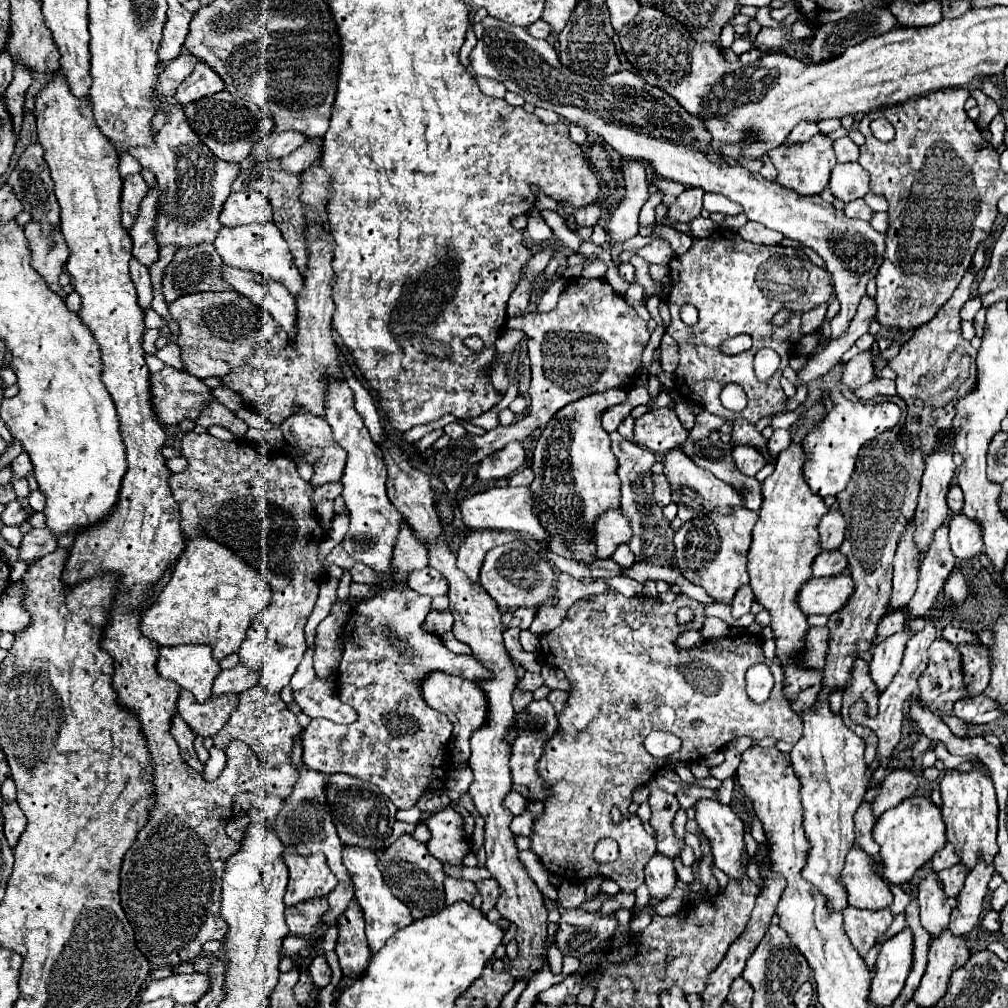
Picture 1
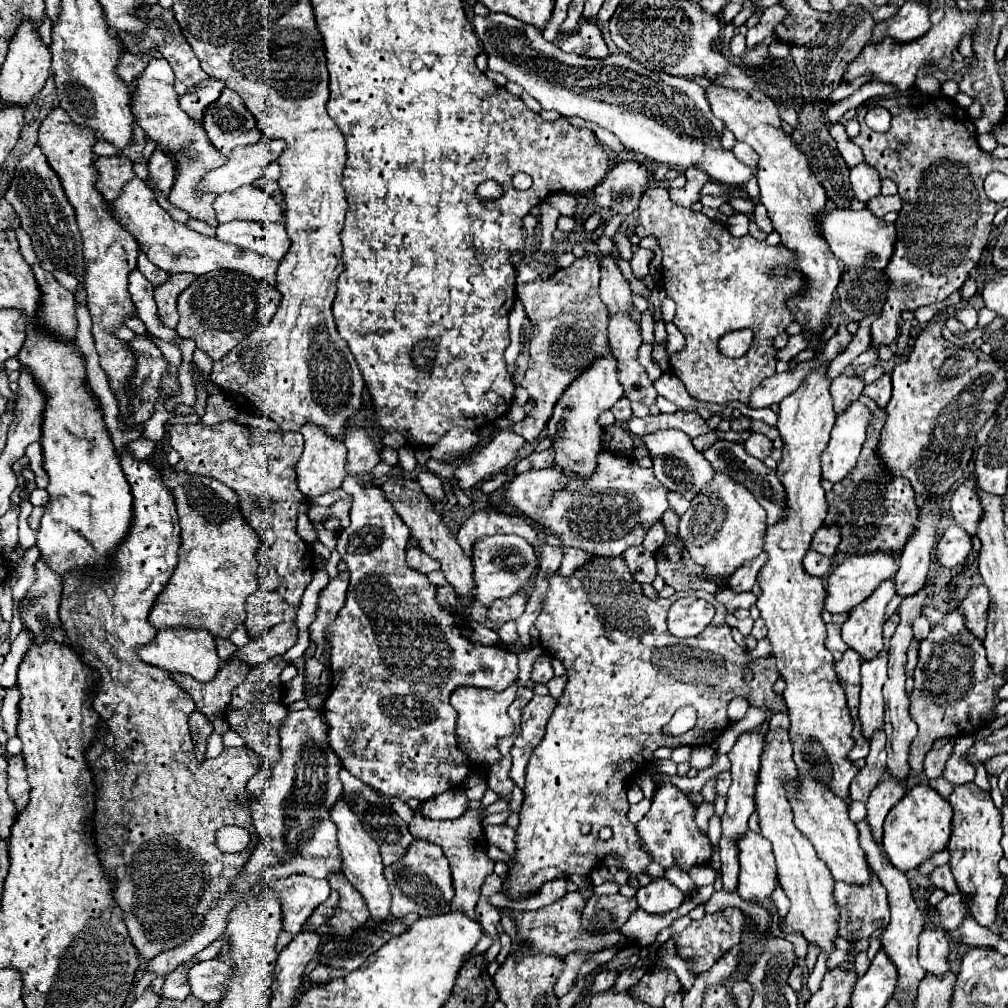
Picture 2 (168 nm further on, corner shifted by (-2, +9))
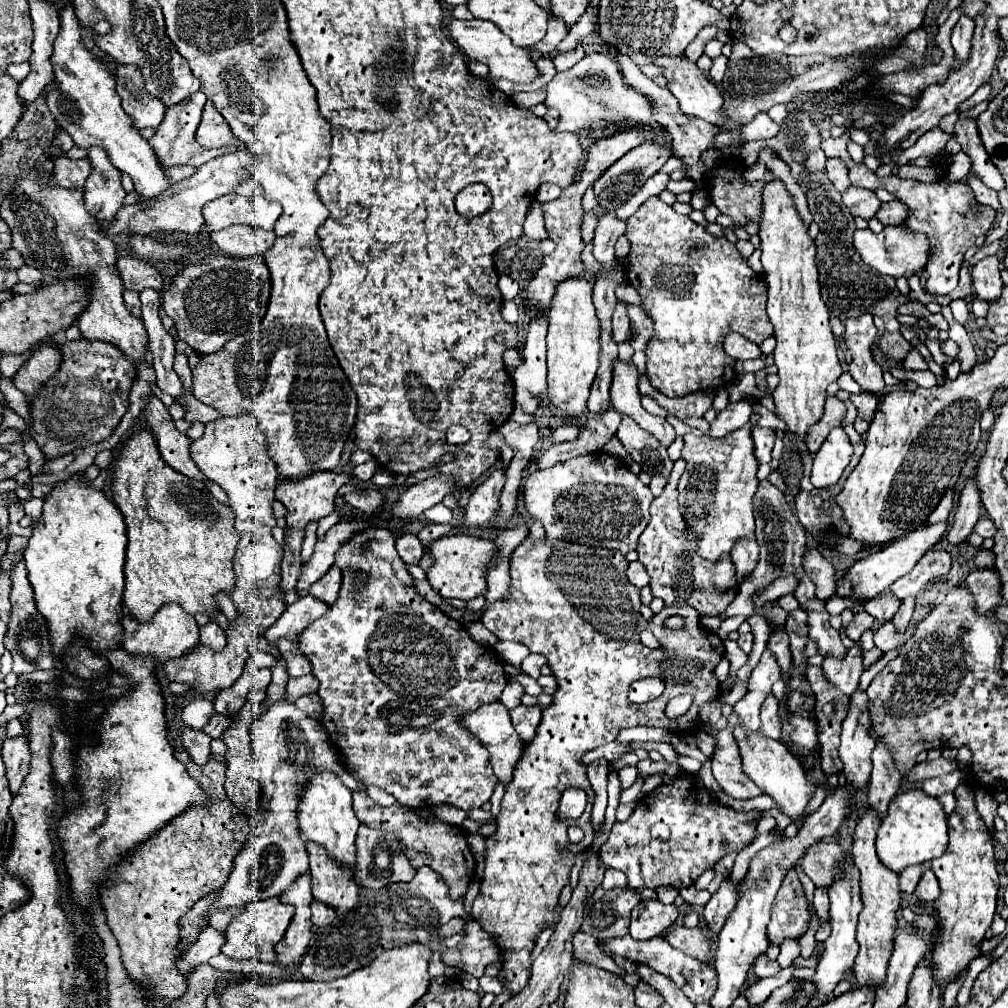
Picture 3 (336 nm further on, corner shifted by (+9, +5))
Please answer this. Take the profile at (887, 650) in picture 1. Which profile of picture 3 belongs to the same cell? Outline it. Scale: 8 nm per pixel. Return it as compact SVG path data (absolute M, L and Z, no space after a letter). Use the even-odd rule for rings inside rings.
M856 690L850 698L850 710L842 724L840 760L844 762L842 774L848 786L856 792L864 790L872 772L872 750L874 740L870 736L868 696L864 690Z

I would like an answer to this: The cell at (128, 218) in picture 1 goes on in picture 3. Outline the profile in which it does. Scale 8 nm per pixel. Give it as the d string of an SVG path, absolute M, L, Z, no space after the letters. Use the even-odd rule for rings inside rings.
M58 156L54 162L54 174L50 176L52 184L62 188L82 188L86 178L90 176L90 162L88 158L70 160L68 156Z

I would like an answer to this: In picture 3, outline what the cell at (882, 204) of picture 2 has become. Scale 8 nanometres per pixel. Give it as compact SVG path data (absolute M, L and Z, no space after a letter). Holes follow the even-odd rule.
M900 200L896 202L886 202L882 204L882 208L878 210L876 218L884 224L884 226L902 226L908 218L908 206Z

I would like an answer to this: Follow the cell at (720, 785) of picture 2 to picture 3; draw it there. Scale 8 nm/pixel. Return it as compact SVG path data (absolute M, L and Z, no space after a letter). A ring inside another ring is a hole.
M733 710L728 718L728 725L722 730L714 728L708 722L702 722L700 730L710 734L716 741L716 750L712 756L712 774L720 788L730 794L732 798L738 800L750 800L762 794L762 790L758 790L758 786L754 786L754 782L750 782L750 778L742 772L740 766L740 754L738 754L738 746L736 741L732 740L732 732L734 726L738 723L737 713Z

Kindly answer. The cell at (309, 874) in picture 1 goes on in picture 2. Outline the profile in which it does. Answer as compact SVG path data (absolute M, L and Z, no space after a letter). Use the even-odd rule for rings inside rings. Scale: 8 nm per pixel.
M291 874L289 878L275 880L271 888L281 894L285 930L291 934L301 932L301 924L329 898L331 892L327 880L309 878L305 874Z

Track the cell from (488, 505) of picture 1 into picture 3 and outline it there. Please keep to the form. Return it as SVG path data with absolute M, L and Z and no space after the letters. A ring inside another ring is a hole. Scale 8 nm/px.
M606 452L586 454L574 460L566 460L562 464L556 464L546 470L538 470L526 478L524 488L524 502L526 510L532 518L538 518L546 528L548 540L568 540L568 542L580 542L586 546L598 546L598 548L610 548L620 550L622 554L628 554L630 550L636 550L638 538L648 526L650 520L650 504L654 496L646 484L640 482L640 478L626 468L624 462L608 456Z

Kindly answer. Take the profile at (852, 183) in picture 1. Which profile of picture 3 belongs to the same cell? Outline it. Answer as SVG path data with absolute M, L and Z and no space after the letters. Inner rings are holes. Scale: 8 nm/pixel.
M850 186L846 190L846 194L842 194L842 202L846 204L846 208L850 210L852 216L860 216L864 220L874 218L878 208L882 206L882 202L876 198L876 194L872 190L856 188L856 186Z

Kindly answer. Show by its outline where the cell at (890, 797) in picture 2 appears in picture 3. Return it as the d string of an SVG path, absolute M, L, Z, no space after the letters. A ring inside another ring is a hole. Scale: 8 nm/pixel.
M864 810L858 826L856 826L856 834L854 834L854 848L852 848L852 856L854 856L854 864L856 868L862 872L862 902L864 908L860 912L860 920L858 920L858 956L854 962L854 972L856 972L856 980L860 986L870 986L870 988L878 988L882 986L882 982L886 980L886 968L888 968L888 960L892 954L892 944L894 944L894 936L896 936L896 910L900 908L900 890L898 890L898 874L890 868L886 868L876 854L874 848L874 840L876 840L876 832L880 826L880 818L874 810Z

